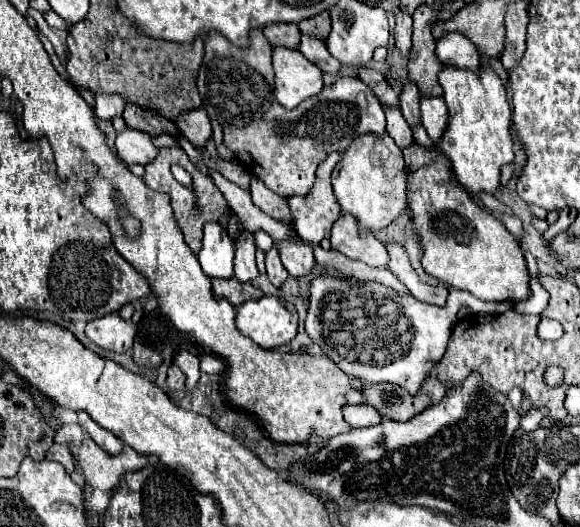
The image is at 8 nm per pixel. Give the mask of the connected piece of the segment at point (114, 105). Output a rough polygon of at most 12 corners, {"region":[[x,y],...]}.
{"region":[[95,96],[95,114],[105,120],[121,116],[121,96]]}

